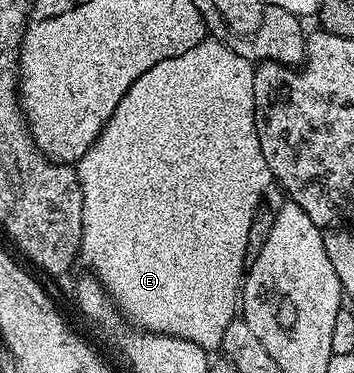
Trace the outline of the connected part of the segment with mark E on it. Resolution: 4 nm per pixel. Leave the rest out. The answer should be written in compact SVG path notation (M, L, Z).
M208 36L205 37L203 42L194 44L194 48L190 48L190 52L182 52L182 56L170 56L166 60L162 60L162 64L154 64L154 68L150 68L150 72L142 72L142 76L138 76L138 80L134 80L134 84L130 84L126 96L122 96L122 100L118 100L118 106L114 108L110 120L102 128L102 132L94 140L94 144L83 154L80 161L75 163L74 169L78 176L78 184L82 188L82 238L80 240L78 258L81 263L85 262L92 269L89 271L100 282L100 285L104 287L109 299L114 303L115 309L117 311L121 310L136 325L133 327L139 328L141 331L154 334L169 334L175 338L185 338L194 344L198 344L206 351L219 351L226 328L238 314L238 299L242 293L242 279L246 273L246 240L250 240L250 224L254 220L256 209L265 201L264 193L267 192L268 185L273 185L274 182L270 168L266 164L266 156L262 156L262 144L258 144L256 109L254 108L253 63L247 62L242 56L238 56L238 52L226 48L226 44L222 44L216 38Z

